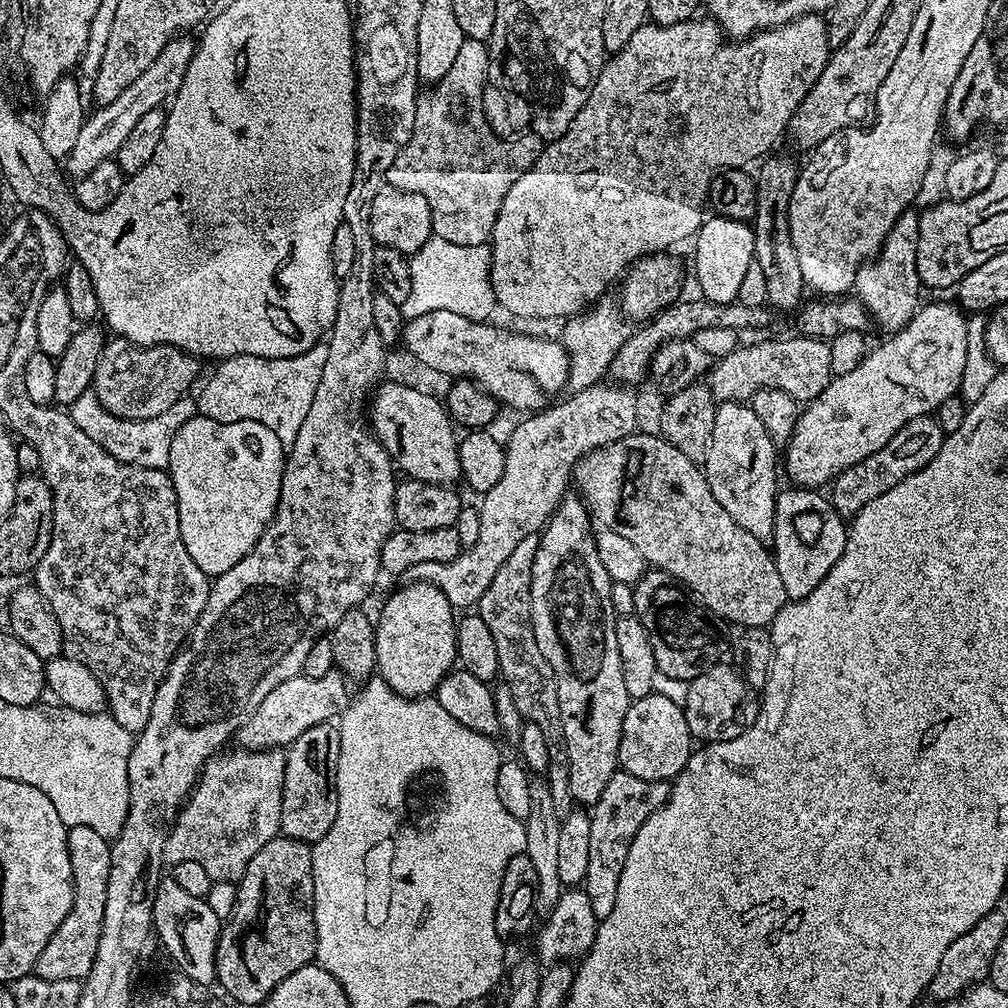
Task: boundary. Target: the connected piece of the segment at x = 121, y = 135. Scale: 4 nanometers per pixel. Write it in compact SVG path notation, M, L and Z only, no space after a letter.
M178 52L158 54L158 58L118 98L114 98L110 104L97 107L95 109L97 112L85 119L75 140L74 148L70 150L62 164L72 178L85 176L94 166L98 166L98 162L113 159L122 142L130 134L130 130L134 130L134 122L142 118L142 114L148 114L150 110L160 108L175 97L177 90L184 84L186 70L189 68L189 64L180 64L180 60L182 58Z

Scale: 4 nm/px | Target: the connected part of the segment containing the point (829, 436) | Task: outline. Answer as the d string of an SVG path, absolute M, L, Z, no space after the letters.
M944 300L921 303L912 316L889 335L892 336L889 340L882 341L877 348L875 345L848 374L833 376L818 395L807 401L786 445L788 457L782 460L783 467L784 464L788 467L788 476L792 479L789 481L793 485L816 490L821 487L819 484L835 481L844 465L865 460L873 452L882 450L882 446L890 443L897 432L912 422L907 420L934 411L939 404L960 392L967 358L968 320L965 313L952 304Z

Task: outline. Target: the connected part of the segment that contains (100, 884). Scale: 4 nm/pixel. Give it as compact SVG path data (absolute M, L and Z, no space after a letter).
M74 826L68 830L68 849L72 863L72 877L76 887L76 900L72 904L70 914L58 926L58 930L46 942L46 950L38 958L34 969L35 975L47 980L79 980L83 982L94 966L98 954L99 936L103 928L103 907L106 906L107 882L110 879L111 848L109 837L101 830L90 830L90 826Z

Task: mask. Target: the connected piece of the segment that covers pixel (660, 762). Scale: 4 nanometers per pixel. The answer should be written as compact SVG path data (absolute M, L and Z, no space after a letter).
M642 696L633 699L626 710L618 746L618 764L633 776L649 782L671 781L685 766L685 761L676 760L676 755L684 751L687 753L693 744L694 737L688 733L681 705L670 702L670 698L665 696Z

